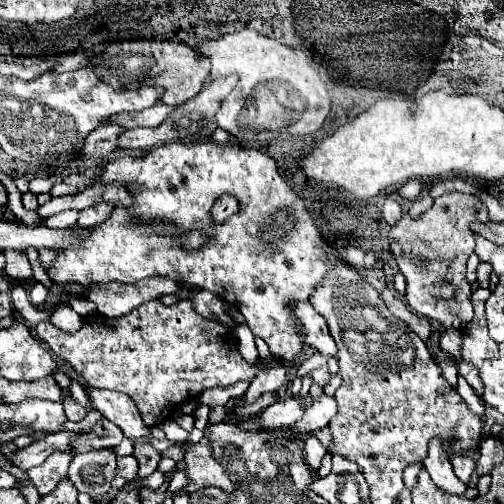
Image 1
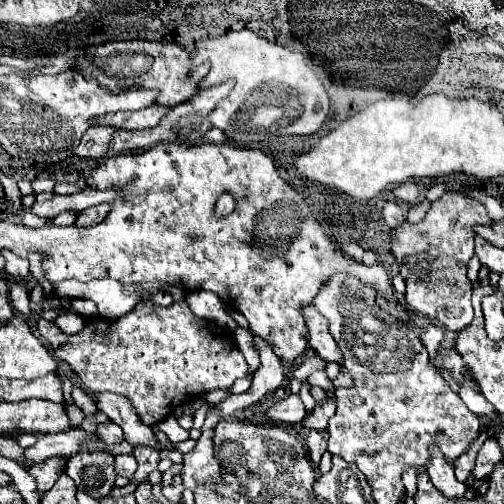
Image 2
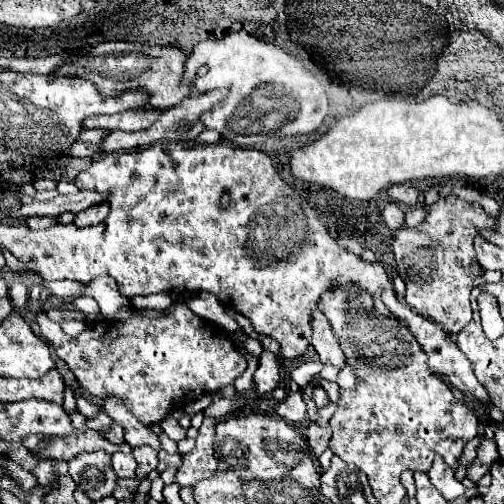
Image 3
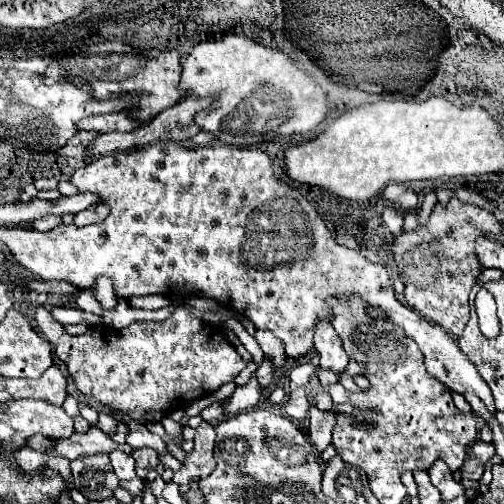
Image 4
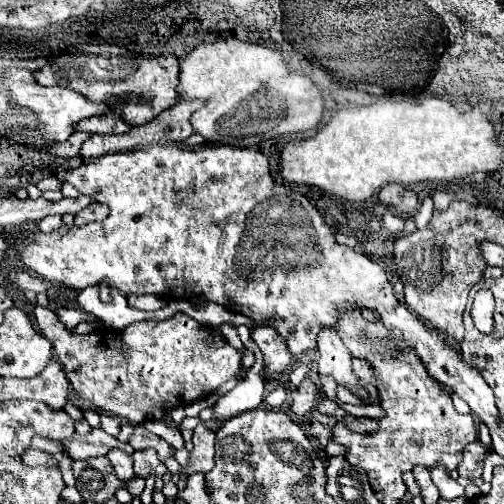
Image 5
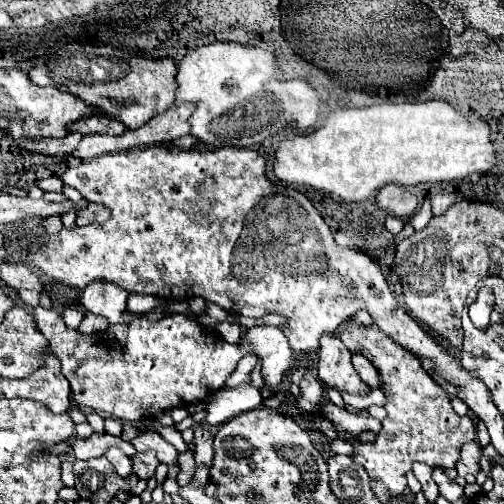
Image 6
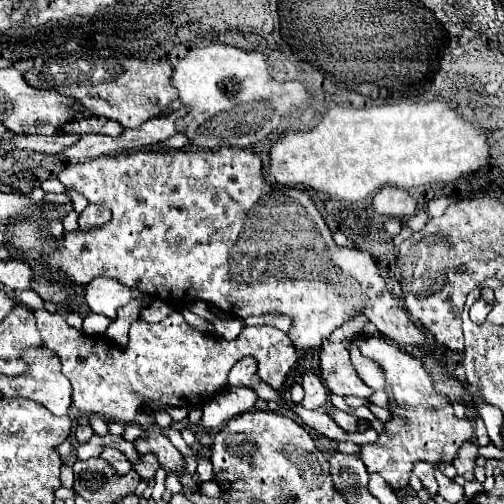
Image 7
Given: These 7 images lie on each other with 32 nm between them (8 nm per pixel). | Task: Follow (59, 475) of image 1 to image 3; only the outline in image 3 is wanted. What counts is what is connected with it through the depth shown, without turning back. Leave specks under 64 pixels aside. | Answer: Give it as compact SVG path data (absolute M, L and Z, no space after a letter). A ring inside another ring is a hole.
M42 460L34 470L32 474L36 476L38 484L40 486L48 486L56 480L56 470L54 470L54 460Z

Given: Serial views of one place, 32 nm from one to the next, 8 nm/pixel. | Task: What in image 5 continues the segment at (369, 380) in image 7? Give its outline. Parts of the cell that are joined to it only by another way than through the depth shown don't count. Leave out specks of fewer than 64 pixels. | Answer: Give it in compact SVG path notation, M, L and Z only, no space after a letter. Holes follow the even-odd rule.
M352 360L352 364L354 364L354 374L356 374L358 378L372 382L372 370L370 370L368 362L364 362L364 360Z

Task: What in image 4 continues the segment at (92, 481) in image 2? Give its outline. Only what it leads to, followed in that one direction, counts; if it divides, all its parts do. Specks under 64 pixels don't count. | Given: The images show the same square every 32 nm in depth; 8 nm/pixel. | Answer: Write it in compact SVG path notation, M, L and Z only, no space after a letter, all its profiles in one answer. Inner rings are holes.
M90 454L70 462L76 490L88 500L104 500L118 488L118 478L110 466L108 454Z

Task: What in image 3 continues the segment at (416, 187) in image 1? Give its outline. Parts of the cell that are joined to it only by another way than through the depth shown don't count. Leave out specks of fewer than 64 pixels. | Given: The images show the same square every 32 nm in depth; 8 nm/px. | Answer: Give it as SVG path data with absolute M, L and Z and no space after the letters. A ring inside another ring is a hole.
M402 184L402 186L392 186L388 188L388 196L394 202L402 202L406 206L416 206L418 200L418 190L412 184Z

